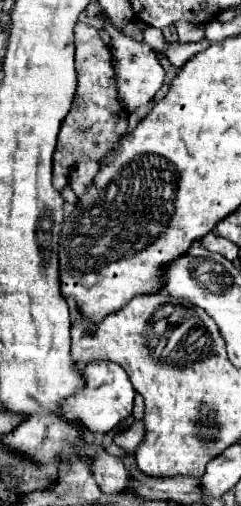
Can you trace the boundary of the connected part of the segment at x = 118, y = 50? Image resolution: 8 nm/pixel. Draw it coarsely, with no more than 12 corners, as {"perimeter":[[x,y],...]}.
{"perimeter":[[112,26],[118,98],[128,112],[150,104],[164,68],[144,42]]}

